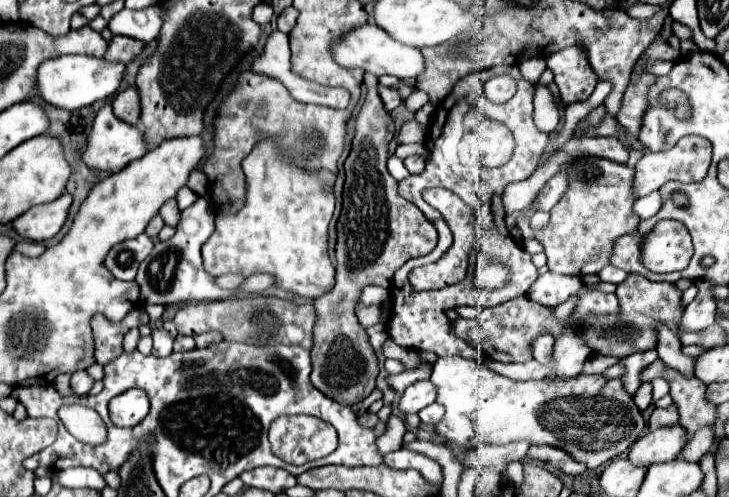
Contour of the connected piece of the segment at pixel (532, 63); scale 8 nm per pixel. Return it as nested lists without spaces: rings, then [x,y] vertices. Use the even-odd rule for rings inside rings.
[[[530,58],[530,60],[526,60],[524,64],[520,64],[518,66],[520,68],[520,74],[528,80],[528,82],[538,82],[538,78],[540,78],[540,74],[546,70],[546,60],[542,60],[542,58]]]

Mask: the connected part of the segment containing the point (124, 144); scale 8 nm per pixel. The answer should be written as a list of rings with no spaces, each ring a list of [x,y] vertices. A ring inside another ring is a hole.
[[[102,104],[102,108],[94,118],[92,132],[88,134],[88,144],[82,152],[82,158],[88,164],[88,168],[98,168],[100,172],[120,172],[124,166],[128,166],[132,160],[144,154],[146,154],[146,142],[144,142],[142,130],[118,120],[112,114],[110,104]]]

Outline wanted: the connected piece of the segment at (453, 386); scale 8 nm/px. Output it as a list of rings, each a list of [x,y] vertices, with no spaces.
[[[462,356],[438,358],[432,368],[432,384],[436,388],[436,402],[446,408],[444,418],[434,426],[434,432],[444,438],[444,444],[456,446],[458,460],[464,460],[464,454],[486,446],[486,444],[510,444],[524,440],[528,444],[548,444],[568,452],[576,462],[582,462],[588,470],[596,470],[606,464],[620,452],[628,450],[644,430],[642,412],[636,408],[632,396],[624,390],[620,378],[606,380],[604,376],[580,374],[568,380],[510,380],[478,360],[468,360]]]

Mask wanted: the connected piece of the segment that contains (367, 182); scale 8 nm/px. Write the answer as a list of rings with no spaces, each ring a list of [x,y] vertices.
[[[364,74],[364,84],[368,86],[368,94],[356,118],[350,154],[344,160],[346,182],[342,192],[342,214],[336,226],[336,286],[332,292],[314,302],[318,320],[314,328],[314,346],[310,350],[310,382],[322,394],[344,406],[364,400],[374,390],[378,376],[378,358],[368,342],[366,328],[354,314],[362,288],[368,284],[388,288],[394,272],[404,262],[432,252],[438,242],[434,224],[428,222],[414,204],[398,196],[398,182],[386,170],[388,142],[396,134],[394,120],[384,110],[376,92],[378,78]]]

